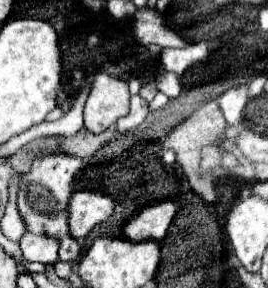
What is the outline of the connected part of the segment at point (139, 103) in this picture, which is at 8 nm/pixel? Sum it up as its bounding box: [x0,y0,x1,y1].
[116,95,150,133]

